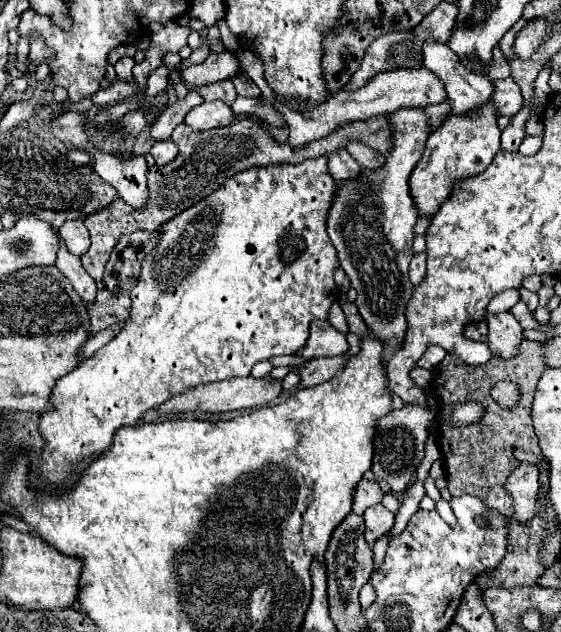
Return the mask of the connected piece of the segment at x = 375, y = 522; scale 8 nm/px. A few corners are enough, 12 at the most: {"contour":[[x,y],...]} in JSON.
{"contour":[[381,504],[363,514],[365,540],[377,538],[393,528],[393,514]]}

